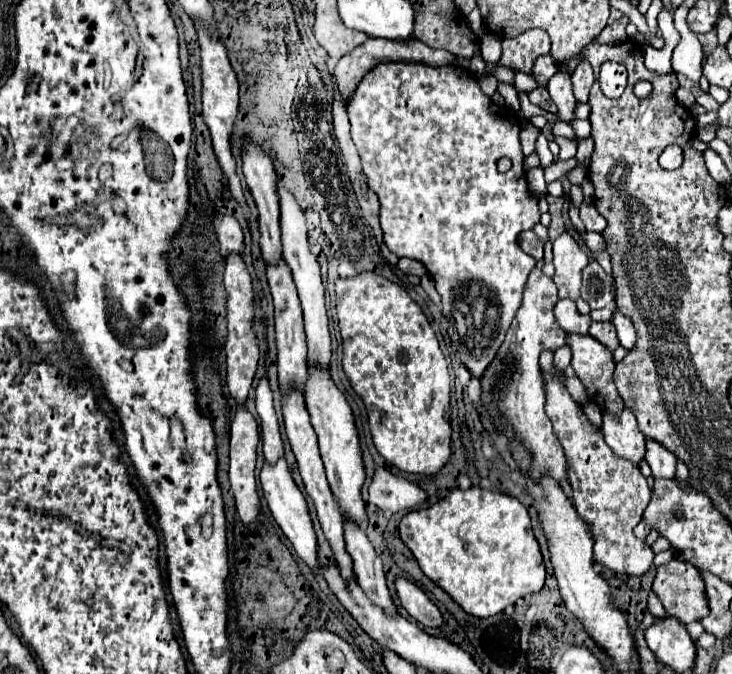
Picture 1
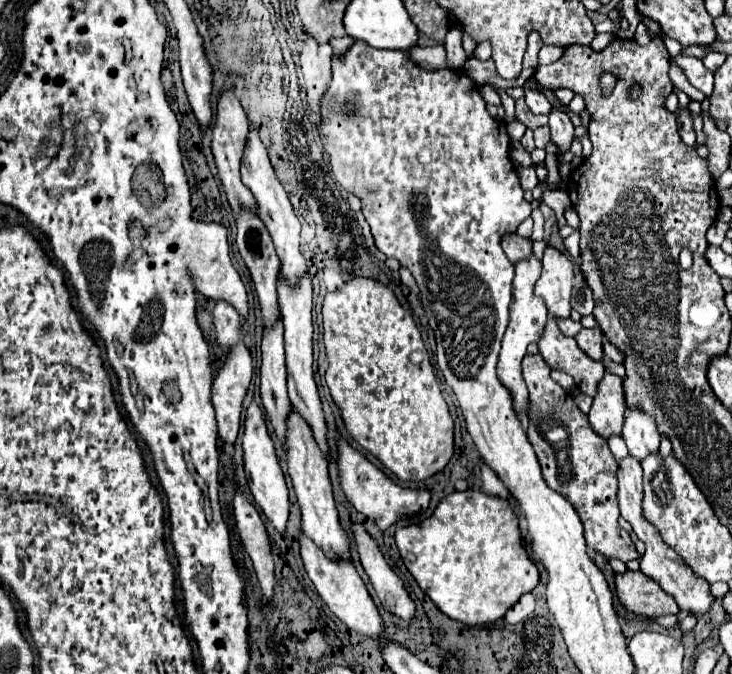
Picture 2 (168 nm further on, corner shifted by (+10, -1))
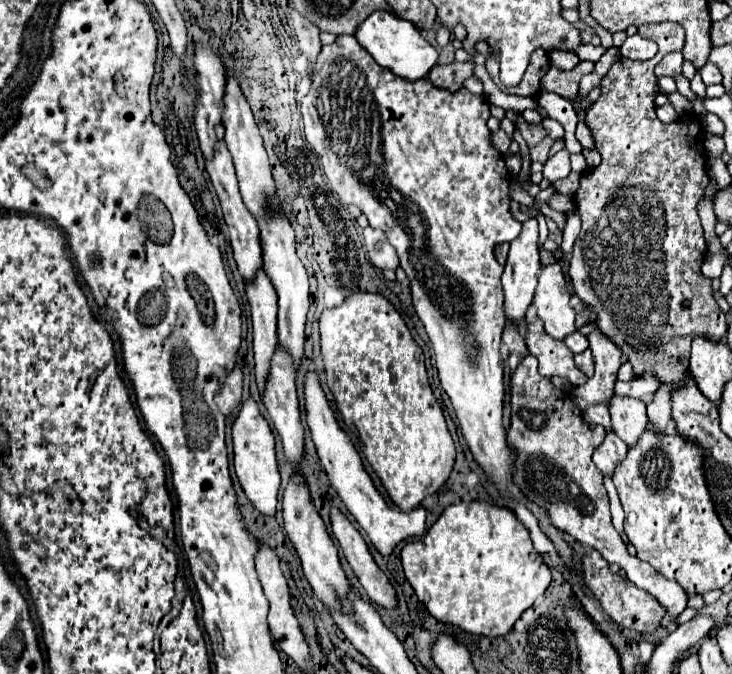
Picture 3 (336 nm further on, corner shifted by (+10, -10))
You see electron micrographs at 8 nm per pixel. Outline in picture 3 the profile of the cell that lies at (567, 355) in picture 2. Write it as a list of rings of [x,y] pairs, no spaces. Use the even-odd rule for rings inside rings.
[[[541,320],[527,324],[525,344],[529,354],[539,360],[541,376],[565,376],[573,386],[581,386],[587,382],[587,376],[579,372],[579,368],[575,368],[571,350],[565,346],[565,342],[545,334]]]

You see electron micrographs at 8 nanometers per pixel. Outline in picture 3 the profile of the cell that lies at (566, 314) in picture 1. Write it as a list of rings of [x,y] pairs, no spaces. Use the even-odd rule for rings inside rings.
[[[573,332],[571,336],[567,336],[565,338],[565,344],[569,346],[569,350],[573,354],[579,354],[579,352],[585,352],[587,350],[587,338],[583,334],[579,334],[579,332]]]

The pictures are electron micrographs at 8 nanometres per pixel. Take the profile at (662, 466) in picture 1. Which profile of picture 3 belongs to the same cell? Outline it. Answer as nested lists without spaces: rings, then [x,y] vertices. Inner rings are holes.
[[[613,396],[613,400],[609,402],[609,414],[613,432],[627,446],[633,446],[637,442],[637,438],[641,436],[649,422],[645,414],[645,404],[629,396]]]

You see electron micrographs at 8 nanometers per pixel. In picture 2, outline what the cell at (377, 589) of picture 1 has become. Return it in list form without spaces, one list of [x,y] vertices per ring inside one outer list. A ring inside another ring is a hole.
[[[293,411],[289,415],[289,433],[287,433],[287,443],[289,443],[289,475],[293,481],[293,489],[297,493],[299,505],[301,505],[301,513],[303,513],[303,533],[313,539],[313,543],[317,543],[325,555],[329,555],[331,559],[351,559],[351,551],[349,551],[349,533],[341,527],[339,523],[339,513],[335,507],[335,499],[333,499],[333,487],[329,481],[329,473],[327,473],[327,461],[321,455],[319,447],[313,441],[311,429],[309,425]]]

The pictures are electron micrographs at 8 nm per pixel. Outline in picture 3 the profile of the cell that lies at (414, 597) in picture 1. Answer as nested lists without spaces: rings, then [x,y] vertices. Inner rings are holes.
[[[331,506],[329,510],[329,520],[331,520],[331,528],[333,534],[339,542],[339,546],[343,548],[343,554],[349,562],[349,566],[353,568],[355,576],[359,578],[361,586],[365,588],[365,592],[369,594],[369,598],[383,606],[389,612],[395,612],[397,608],[397,596],[393,586],[389,584],[387,576],[379,570],[379,566],[375,564],[373,556],[369,554],[369,548],[363,540],[363,536],[355,530],[355,526],[341,514],[341,510],[337,506]]]

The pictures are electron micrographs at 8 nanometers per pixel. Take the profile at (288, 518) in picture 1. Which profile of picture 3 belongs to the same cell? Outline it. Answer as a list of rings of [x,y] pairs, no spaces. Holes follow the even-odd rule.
[[[249,398],[247,402],[241,404],[241,410],[231,426],[231,438],[233,438],[235,474],[241,482],[247,498],[261,514],[275,516],[277,492],[279,492],[279,484],[281,484],[279,470],[277,470],[277,458],[275,458],[275,438],[253,398]]]

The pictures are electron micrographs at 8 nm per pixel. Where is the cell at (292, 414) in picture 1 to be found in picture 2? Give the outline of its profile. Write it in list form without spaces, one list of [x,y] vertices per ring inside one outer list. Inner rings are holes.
[[[277,323],[271,331],[265,329],[261,343],[261,399],[279,437],[287,449],[287,421],[291,415],[291,401],[287,397],[287,367],[283,349],[283,325]]]

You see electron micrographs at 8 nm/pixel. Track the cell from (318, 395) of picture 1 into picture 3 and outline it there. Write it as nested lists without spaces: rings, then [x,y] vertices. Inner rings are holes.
[[[273,202],[271,210],[265,218],[257,218],[259,224],[259,232],[261,232],[261,248],[263,248],[263,268],[267,272],[267,276],[271,278],[277,296],[279,296],[279,344],[283,348],[287,348],[293,358],[295,358],[295,366],[301,364],[301,356],[303,356],[303,342],[305,342],[305,316],[309,310],[309,276],[301,264],[301,260],[295,254],[295,234],[291,224],[285,218],[283,208]]]

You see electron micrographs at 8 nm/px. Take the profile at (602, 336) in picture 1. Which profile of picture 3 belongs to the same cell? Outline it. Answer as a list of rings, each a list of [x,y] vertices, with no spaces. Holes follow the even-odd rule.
[[[589,350],[577,354],[577,356],[575,356],[575,364],[577,364],[577,368],[579,368],[585,376],[593,376],[593,356],[591,356]]]

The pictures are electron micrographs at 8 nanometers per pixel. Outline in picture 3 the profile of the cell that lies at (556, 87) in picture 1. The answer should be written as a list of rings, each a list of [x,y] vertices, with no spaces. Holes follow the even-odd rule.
[[[559,150],[559,152],[557,152],[553,158],[549,158],[549,162],[545,164],[543,176],[545,176],[549,182],[557,182],[557,180],[567,178],[569,172],[571,172],[569,152],[567,152],[567,150]]]

